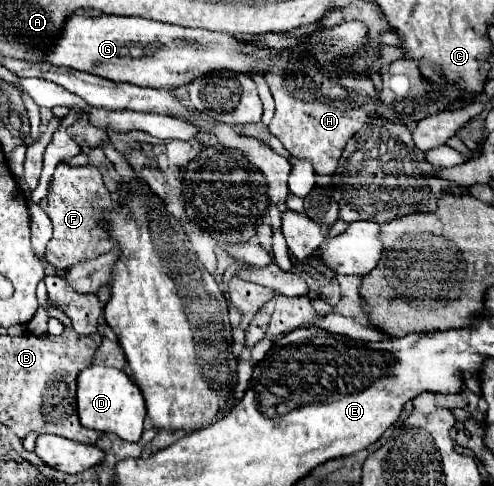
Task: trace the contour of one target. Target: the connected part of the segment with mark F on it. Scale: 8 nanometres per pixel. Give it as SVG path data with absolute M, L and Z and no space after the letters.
M61 162L53 174L47 200L47 214L53 222L53 238L45 250L49 264L55 268L69 268L85 258L97 258L113 248L113 242L107 238L105 230L99 224L99 210L113 208L111 194L103 184L99 168L91 164L69 166L67 162Z

